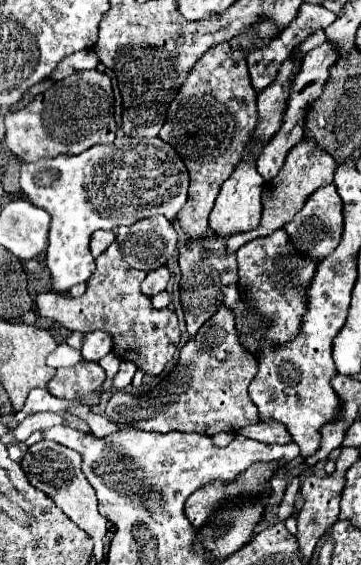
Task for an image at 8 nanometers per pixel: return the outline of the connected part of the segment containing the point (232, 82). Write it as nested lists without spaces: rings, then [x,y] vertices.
[[[233,43],[211,47],[179,87],[167,109],[167,121],[159,137],[173,145],[189,171],[189,197],[179,213],[181,229],[189,239],[207,237],[207,219],[221,183],[235,169],[251,131],[257,125],[257,93],[251,85],[245,51]]]

